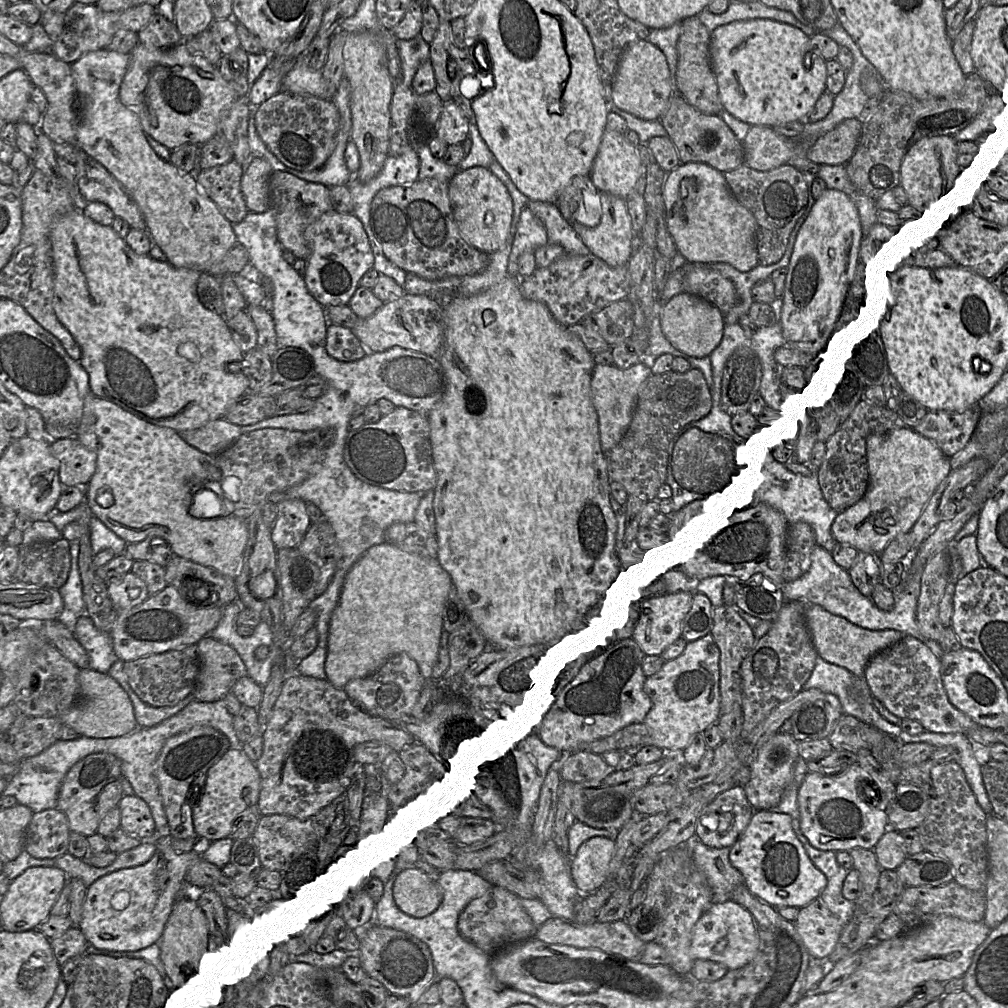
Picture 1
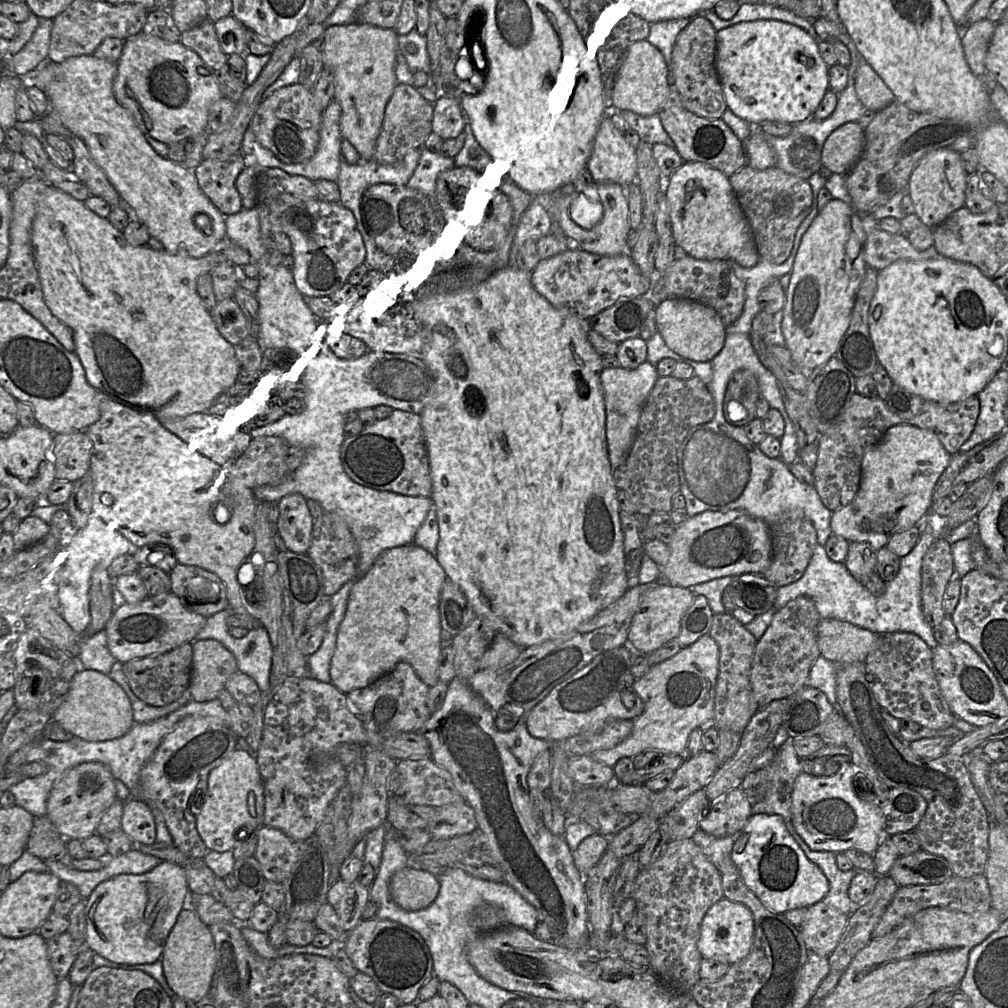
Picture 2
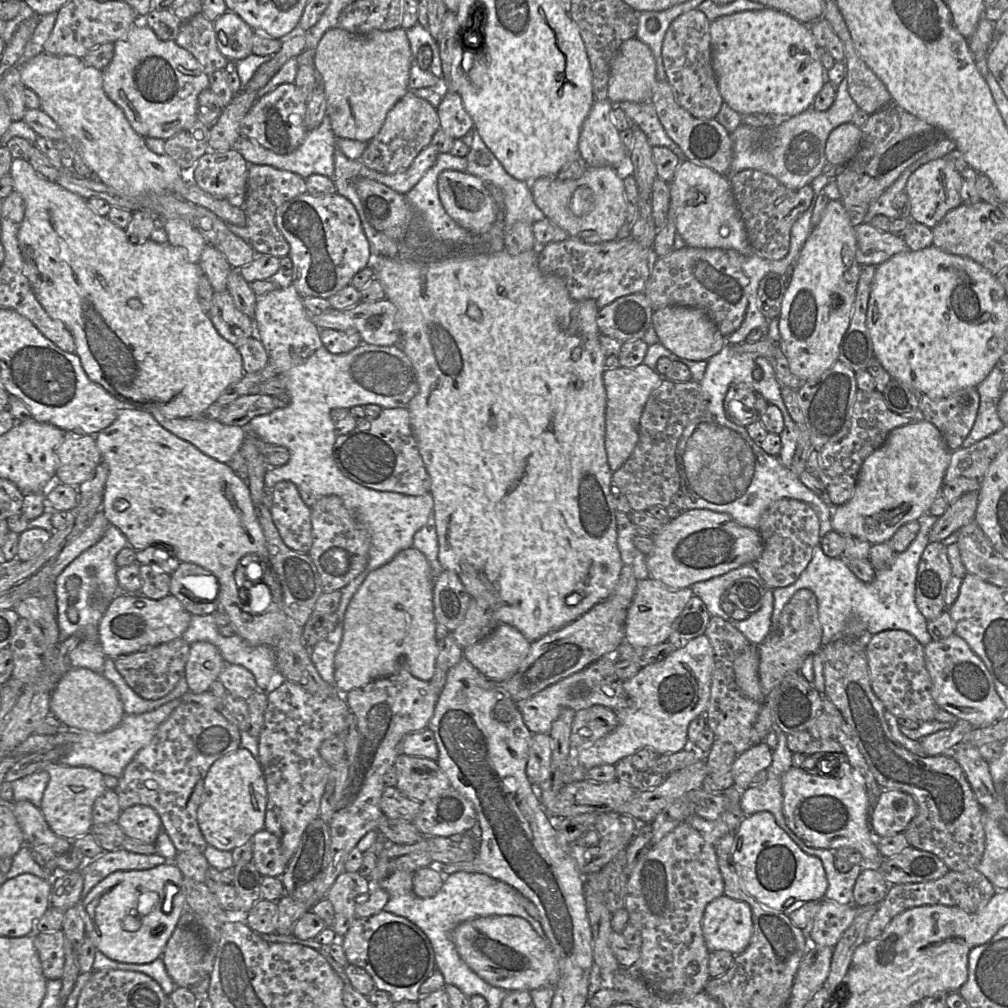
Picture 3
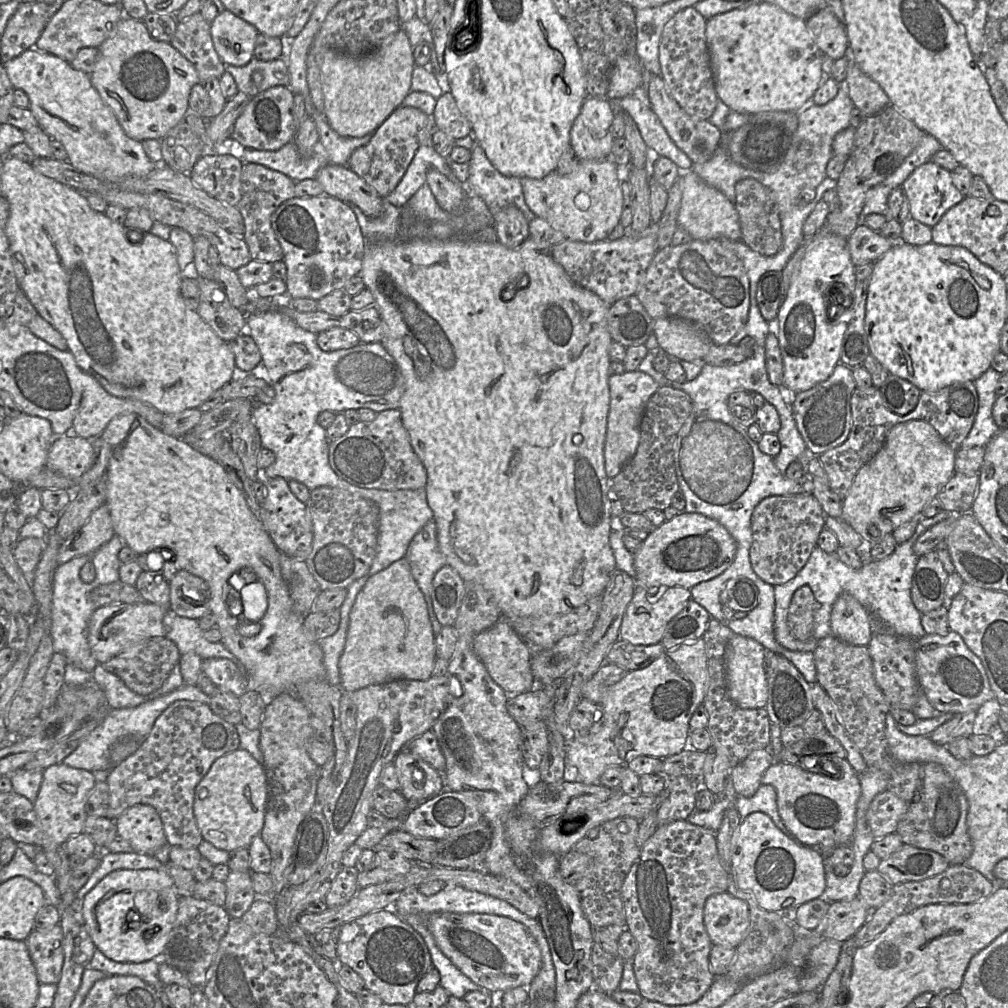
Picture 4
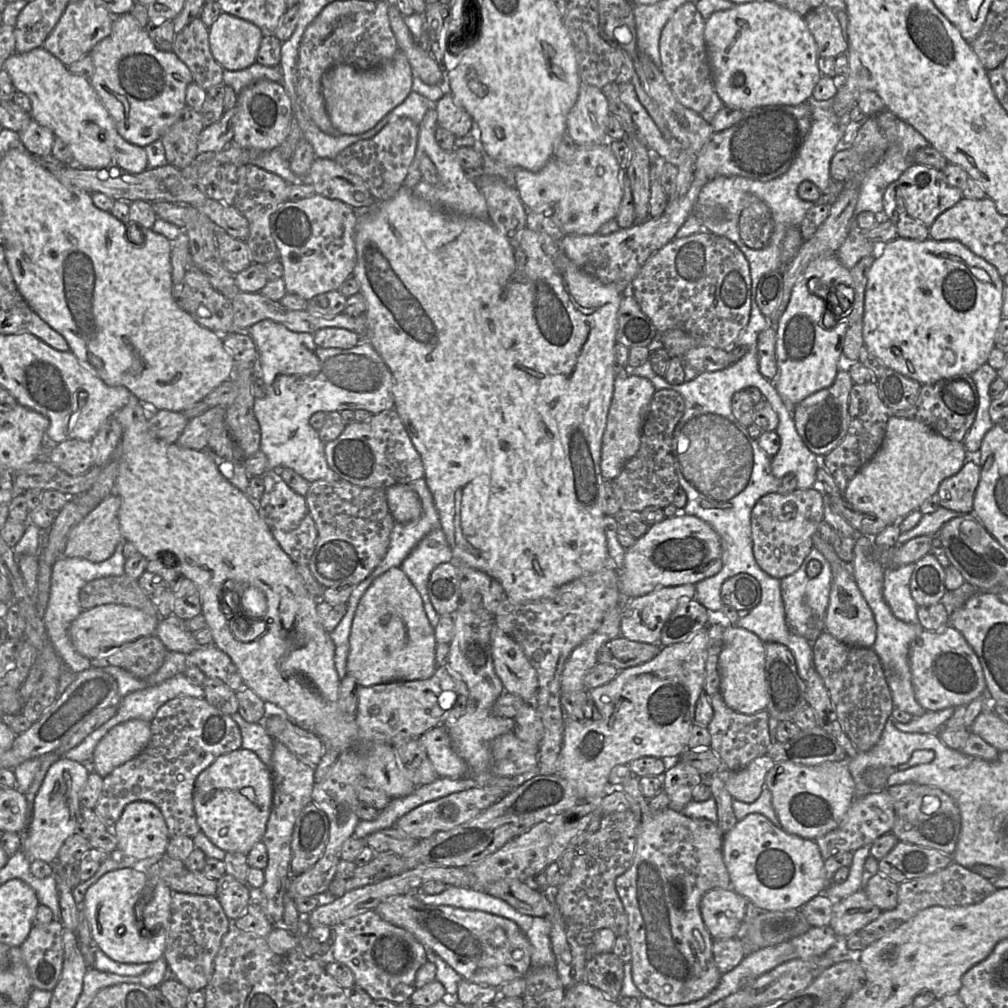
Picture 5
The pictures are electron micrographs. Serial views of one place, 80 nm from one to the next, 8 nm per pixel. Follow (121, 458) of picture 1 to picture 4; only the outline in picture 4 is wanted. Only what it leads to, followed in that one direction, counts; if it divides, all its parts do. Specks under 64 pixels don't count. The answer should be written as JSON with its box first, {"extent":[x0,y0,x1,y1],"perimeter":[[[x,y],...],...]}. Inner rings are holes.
{"extent":[100,413,324,698],"perimeter":[[[137,413],[114,417],[100,436],[110,446],[105,504],[109,508],[115,534],[137,554],[169,549],[175,558],[177,571],[188,571],[205,582],[206,591],[203,591],[203,597],[206,592],[207,606],[215,616],[221,633],[220,642],[240,661],[252,687],[262,691],[268,698],[283,692],[297,696],[298,684],[324,679],[322,648],[319,641],[312,641],[307,637],[304,629],[305,617],[293,611],[289,588],[281,574],[281,551],[260,519],[251,511],[240,490],[229,479],[225,468],[183,439],[169,436],[152,426]],[[243,569],[254,573],[268,594],[266,613],[258,622],[260,631],[252,637],[244,637],[239,633],[239,623],[247,625],[252,622],[243,616],[239,593],[229,583],[230,577]]]}

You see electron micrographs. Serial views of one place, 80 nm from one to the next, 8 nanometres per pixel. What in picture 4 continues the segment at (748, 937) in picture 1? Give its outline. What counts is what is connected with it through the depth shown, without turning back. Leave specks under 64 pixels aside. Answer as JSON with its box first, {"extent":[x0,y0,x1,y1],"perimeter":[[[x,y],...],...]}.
{"extent":[703,891,749,948],"perimeter":[[[727,891],[713,894],[705,901],[703,922],[713,945],[737,948],[749,928],[748,905]]]}

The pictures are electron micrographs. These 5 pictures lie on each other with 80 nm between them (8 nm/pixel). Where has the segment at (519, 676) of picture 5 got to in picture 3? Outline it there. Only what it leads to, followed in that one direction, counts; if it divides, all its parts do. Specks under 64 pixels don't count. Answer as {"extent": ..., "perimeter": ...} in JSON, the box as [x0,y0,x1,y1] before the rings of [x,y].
{"extent":[462,623,530,682],"perimeter":[[[498,623],[488,637],[462,649],[462,653],[489,680],[503,682],[517,672],[530,645],[517,629]]]}

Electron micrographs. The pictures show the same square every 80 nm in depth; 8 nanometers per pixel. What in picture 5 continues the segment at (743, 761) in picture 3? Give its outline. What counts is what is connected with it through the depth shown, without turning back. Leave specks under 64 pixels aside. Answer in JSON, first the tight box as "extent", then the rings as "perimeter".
{"extent":[725,755,775,803],"perimeter":[[[768,755],[756,757],[743,769],[733,771],[726,778],[725,787],[733,799],[745,803],[754,802],[760,795],[767,772],[775,761]]]}

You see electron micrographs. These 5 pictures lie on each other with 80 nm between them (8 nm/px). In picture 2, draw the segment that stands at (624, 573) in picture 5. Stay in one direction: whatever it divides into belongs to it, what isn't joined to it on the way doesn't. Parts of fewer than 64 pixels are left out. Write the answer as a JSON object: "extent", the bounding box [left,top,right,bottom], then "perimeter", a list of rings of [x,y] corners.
{"extent":[659,509,771,588],"perimeter":[[[742,509],[708,510],[693,517],[688,517],[677,525],[668,546],[670,558],[665,565],[659,566],[660,575],[668,584],[683,588],[689,588],[695,584],[725,576],[740,576],[745,573],[762,575],[771,562],[771,538],[768,524],[761,519],[750,516]]]}

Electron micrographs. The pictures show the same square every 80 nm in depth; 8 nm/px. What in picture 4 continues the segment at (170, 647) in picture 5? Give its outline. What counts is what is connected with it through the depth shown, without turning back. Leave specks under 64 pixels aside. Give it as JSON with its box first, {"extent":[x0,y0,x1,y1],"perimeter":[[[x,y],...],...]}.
{"extent":[165,614,240,665],"perimeter":[[[171,614],[167,618],[165,637],[173,641],[180,654],[194,652],[202,659],[227,658],[237,665],[240,661],[221,643],[209,642],[203,635],[197,619]]]}

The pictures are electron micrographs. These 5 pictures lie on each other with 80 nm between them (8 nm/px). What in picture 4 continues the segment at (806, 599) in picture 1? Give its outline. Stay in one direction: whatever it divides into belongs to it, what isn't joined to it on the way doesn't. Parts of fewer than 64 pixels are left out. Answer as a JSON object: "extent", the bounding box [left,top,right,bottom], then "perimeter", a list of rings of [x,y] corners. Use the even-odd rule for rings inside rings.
{"extent":[774,510,952,652],"perimeter":[[[942,510],[932,518],[921,517],[917,528],[910,539],[898,544],[891,555],[880,560],[871,561],[859,570],[853,570],[835,554],[829,554],[820,547],[815,547],[804,567],[790,581],[774,586],[775,617],[774,636],[776,641],[791,651],[814,652],[817,643],[822,638],[831,635],[830,616],[832,607],[837,598],[848,593],[852,595],[878,622],[878,629],[885,626],[885,632],[892,632],[916,642],[926,632],[921,624],[921,613],[912,602],[911,587],[918,556],[914,553],[916,540],[933,525],[949,517],[952,512]],[[802,586],[808,586],[815,597],[816,609],[814,612],[814,628],[812,636],[806,641],[794,638],[787,625],[788,609],[794,593]]]}

